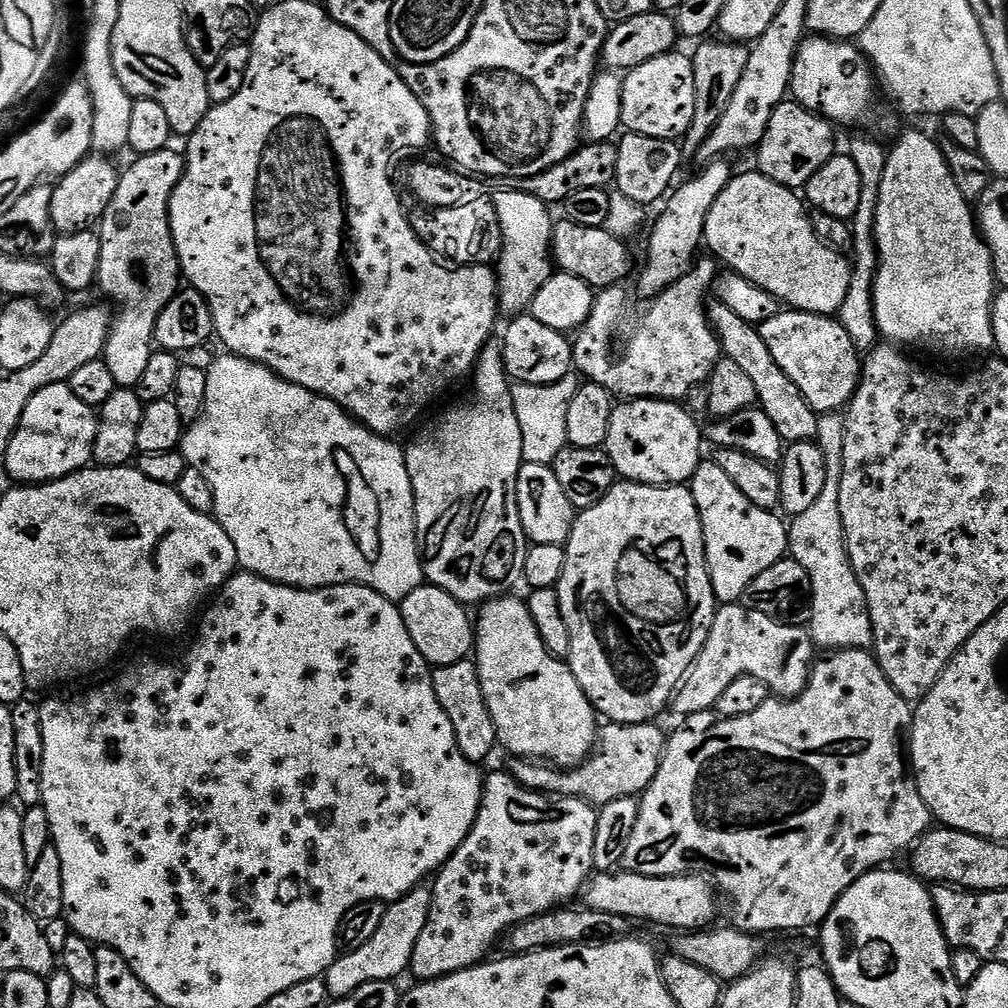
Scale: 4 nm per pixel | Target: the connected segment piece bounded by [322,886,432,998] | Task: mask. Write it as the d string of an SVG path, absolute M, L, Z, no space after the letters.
M428 886L415 888L401 900L391 901L384 909L382 923L378 925L374 938L370 938L370 942L366 942L366 946L359 950L337 955L337 960L327 965L322 979L328 987L329 997L349 996L354 994L354 990L358 990L358 986L366 986L366 982L395 981L396 976L407 973L414 946L418 942L418 937L422 935L422 929L426 927L426 918L430 916L431 901L432 890Z

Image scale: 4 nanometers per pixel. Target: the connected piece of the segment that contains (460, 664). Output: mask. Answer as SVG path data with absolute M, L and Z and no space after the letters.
M466 659L454 662L450 666L436 668L432 673L432 685L442 710L446 710L446 718L450 718L450 726L454 726L454 738L458 738L458 750L462 750L462 754L471 764L483 765L483 760L492 751L497 751L498 741L494 730L494 722L490 718L490 710L486 706L486 698L482 694L482 686L480 685L475 663L471 659Z

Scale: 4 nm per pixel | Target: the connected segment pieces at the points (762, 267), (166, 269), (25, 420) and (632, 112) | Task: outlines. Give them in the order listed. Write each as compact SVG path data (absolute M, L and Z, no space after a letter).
M759 170L751 171L744 172L741 176L740 173L733 175L726 190L718 194L718 202L710 206L703 243L725 269L766 290L780 301L781 305L797 312L813 312L819 316L835 317L842 302L846 302L846 290L850 288L852 277L851 263L841 253L824 245L818 234L814 234L811 219L806 212L804 216L805 201L793 189L766 178Z
M169 146L154 154L136 156L133 164L120 172L120 181L114 190L114 198L110 198L110 206L106 206L104 217L98 225L100 265L96 284L104 291L105 301L113 300L120 307L118 310L115 309L112 328L108 331L108 341L102 357L106 366L110 366L110 375L114 377L117 388L135 389L136 384L142 382L142 374L150 362L150 354L154 351L158 314L182 288L182 273L170 230L168 211L170 198L184 173L185 157L181 153L179 156L174 148Z
M67 383L38 390L38 394L30 398L30 406L26 406L10 446L2 453L11 479L20 486L49 484L51 480L60 480L89 467L93 463L97 419L94 409L81 402Z
M680 50L650 58L642 66L633 68L623 77L621 122L628 132L646 134L646 138L662 138L679 141L690 130L694 122L694 66L691 55L683 56Z

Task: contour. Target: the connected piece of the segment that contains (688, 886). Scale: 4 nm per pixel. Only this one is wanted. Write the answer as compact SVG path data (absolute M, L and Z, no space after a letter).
M623 870L596 872L589 879L583 893L583 903L590 910L621 916L623 920L649 920L664 928L700 930L716 916L718 896L703 876L647 876Z

